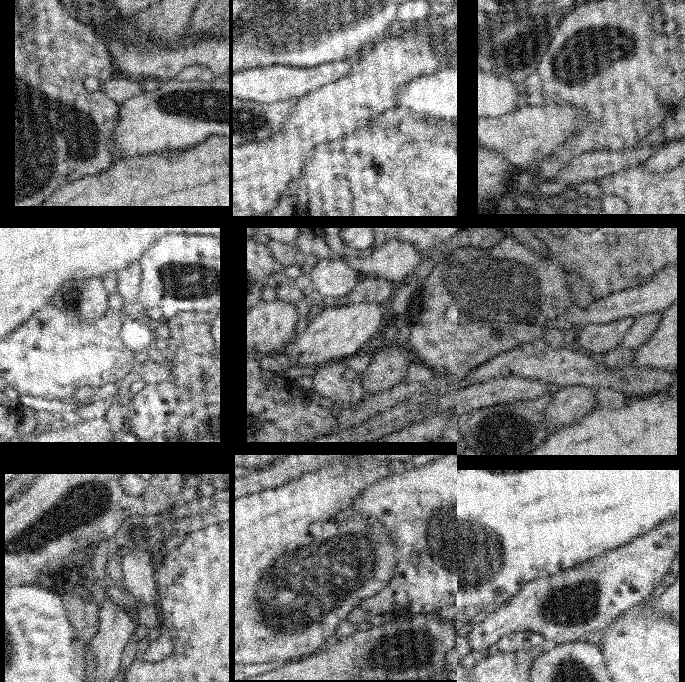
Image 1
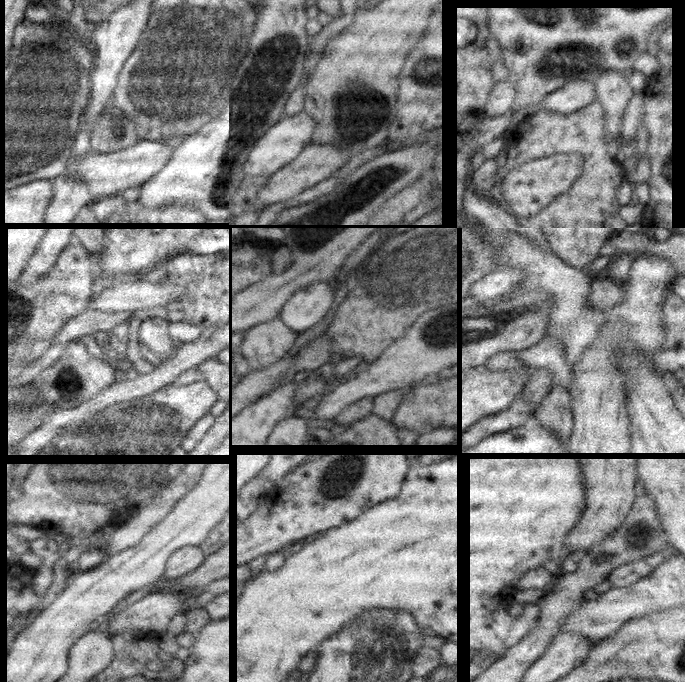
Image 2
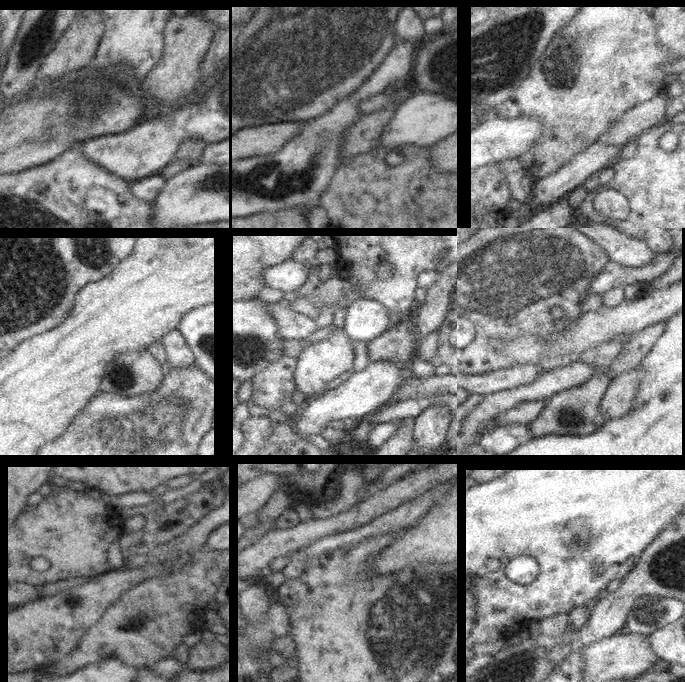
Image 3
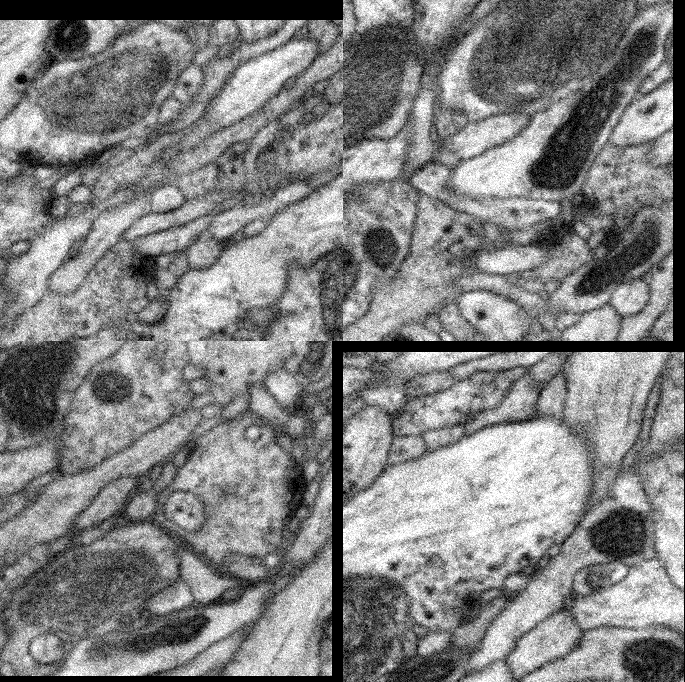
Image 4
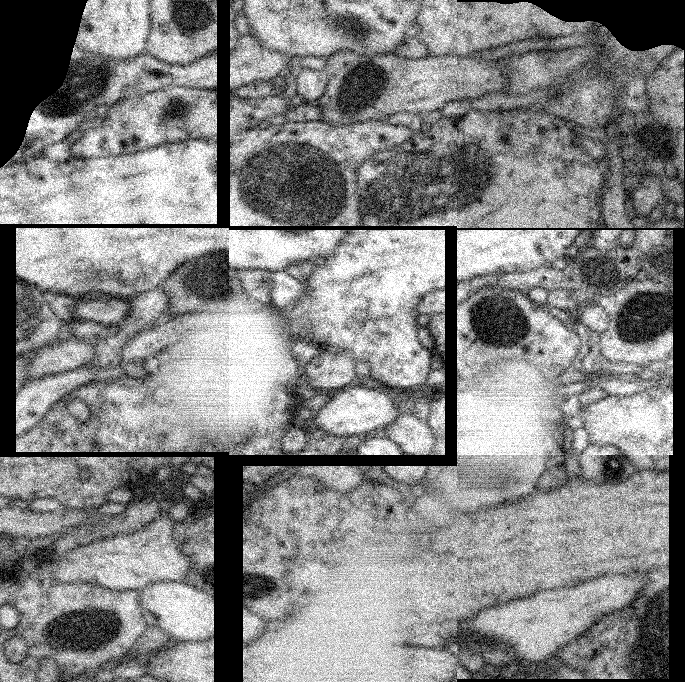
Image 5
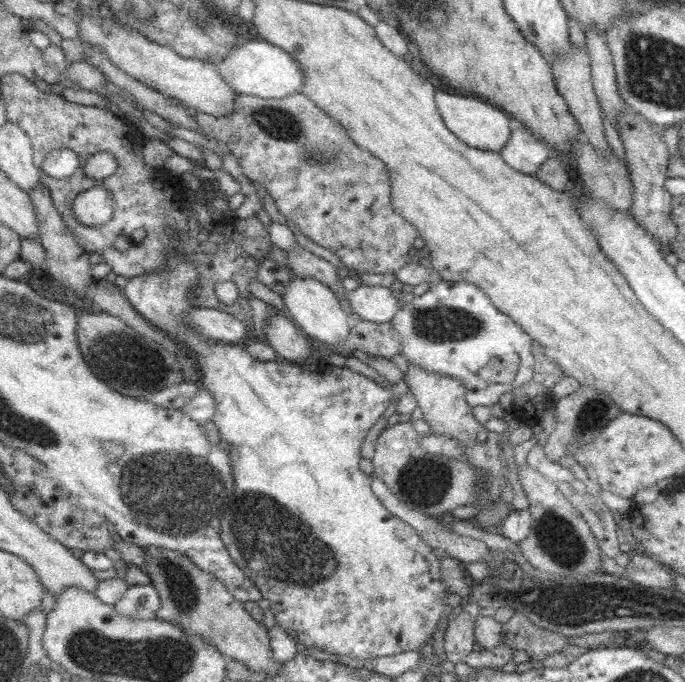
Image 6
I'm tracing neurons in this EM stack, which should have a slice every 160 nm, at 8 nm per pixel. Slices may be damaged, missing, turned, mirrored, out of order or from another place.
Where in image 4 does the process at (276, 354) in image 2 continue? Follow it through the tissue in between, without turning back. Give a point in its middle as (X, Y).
(595, 335)

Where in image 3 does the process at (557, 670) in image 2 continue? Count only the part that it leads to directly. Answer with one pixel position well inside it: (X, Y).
(622, 656)

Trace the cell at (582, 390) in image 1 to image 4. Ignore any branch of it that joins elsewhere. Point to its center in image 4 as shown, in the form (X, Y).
(551, 402)

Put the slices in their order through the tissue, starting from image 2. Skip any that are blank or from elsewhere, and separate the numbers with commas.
2, 4, 3, 1, 5, 6

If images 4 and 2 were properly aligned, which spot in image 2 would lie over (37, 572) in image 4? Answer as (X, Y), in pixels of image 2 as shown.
(385, 246)

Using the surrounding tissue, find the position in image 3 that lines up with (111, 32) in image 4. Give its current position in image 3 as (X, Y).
(155, 362)

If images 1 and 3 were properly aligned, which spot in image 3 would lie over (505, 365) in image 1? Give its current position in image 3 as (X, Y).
(570, 342)

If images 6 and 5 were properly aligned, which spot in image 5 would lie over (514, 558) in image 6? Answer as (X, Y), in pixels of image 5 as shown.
(614, 288)

